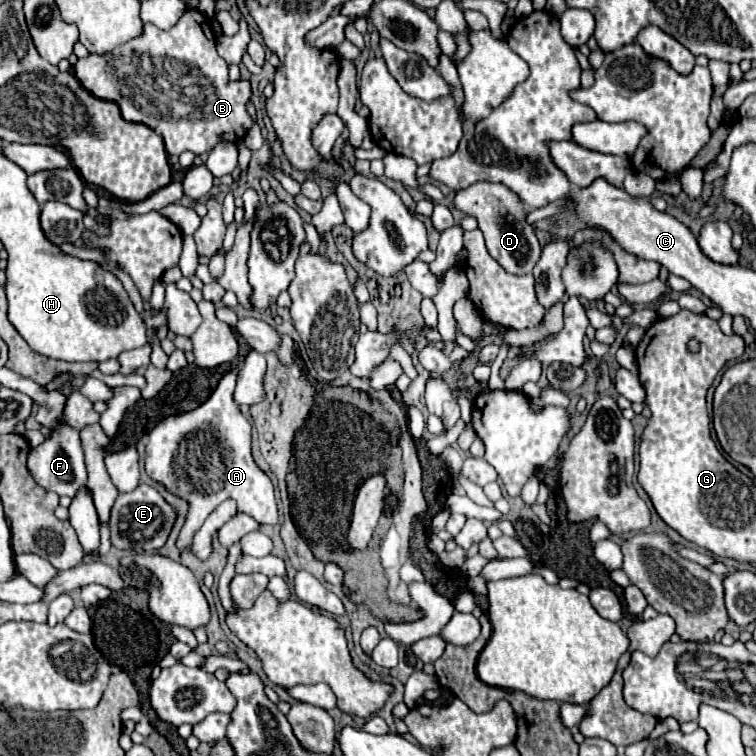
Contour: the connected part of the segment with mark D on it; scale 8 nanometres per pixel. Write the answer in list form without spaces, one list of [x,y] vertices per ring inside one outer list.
[[[481,182],[481,184],[473,184],[465,190],[459,190],[455,196],[455,208],[477,218],[479,230],[485,236],[489,254],[509,274],[525,276],[533,270],[533,266],[537,264],[537,260],[541,256],[541,246],[539,246],[539,240],[537,240],[533,228],[525,222],[527,210],[523,208],[523,202],[517,198],[517,194],[513,194],[503,184]]]

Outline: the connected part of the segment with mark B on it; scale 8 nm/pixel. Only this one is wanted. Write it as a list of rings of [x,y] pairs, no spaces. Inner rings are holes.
[[[187,10],[171,30],[161,30],[153,24],[145,24],[143,32],[117,46],[107,54],[89,54],[79,58],[73,66],[75,76],[93,96],[101,100],[115,102],[127,122],[139,122],[153,128],[163,136],[169,154],[179,156],[189,150],[193,154],[203,154],[213,150],[219,142],[241,142],[247,130],[253,126],[253,118],[247,112],[247,102],[251,100],[249,80],[239,78],[231,82],[227,76],[227,62],[215,50],[215,34],[211,32],[209,20],[199,10]]]

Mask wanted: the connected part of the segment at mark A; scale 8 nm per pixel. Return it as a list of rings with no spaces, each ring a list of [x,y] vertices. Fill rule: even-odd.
[[[229,370],[207,402],[191,412],[167,416],[149,432],[145,446],[145,470],[149,478],[183,498],[189,506],[177,538],[179,550],[191,546],[193,536],[207,516],[227,498],[237,502],[237,514],[249,514],[263,524],[279,520],[273,482],[251,456],[251,424],[233,400],[235,382],[237,370]]]

